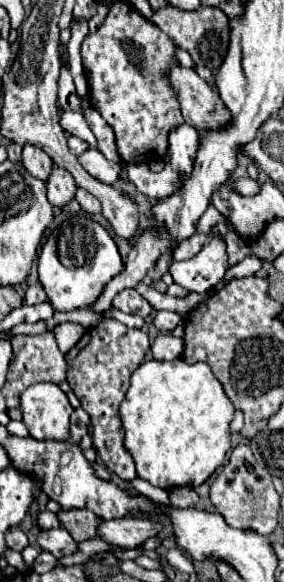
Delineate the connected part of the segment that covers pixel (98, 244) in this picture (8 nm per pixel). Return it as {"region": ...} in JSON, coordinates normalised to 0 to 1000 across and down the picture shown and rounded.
{"region":[[[250,369],[180,397],[137,438],[137,483],[194,534],[299,531],[335,521],[363,493],[433,462],[426,438],[391,404],[306,369]]]}

